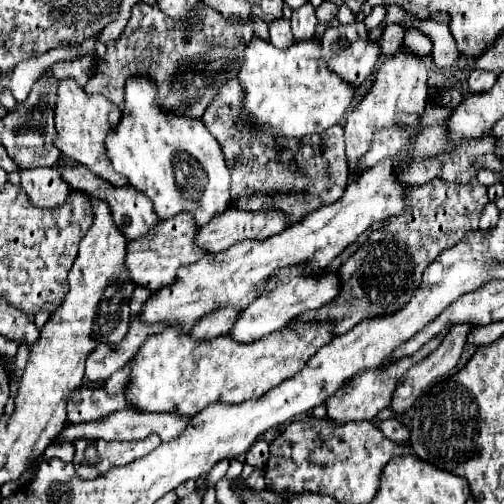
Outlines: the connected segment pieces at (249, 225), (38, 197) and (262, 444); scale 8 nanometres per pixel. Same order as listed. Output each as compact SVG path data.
M229 208L199 228L195 244L211 254L227 250L239 240L265 240L287 228L279 212L243 212Z
M55 166L21 170L21 188L27 192L29 200L35 206L43 208L59 206L59 202L65 202L71 192L67 186L63 186L63 180L59 178L59 170Z
M257 440L251 446L251 450L247 450L247 460L245 462L251 464L251 466L255 466L255 468L265 466L265 462L267 462L267 450L269 450L269 444L265 440Z

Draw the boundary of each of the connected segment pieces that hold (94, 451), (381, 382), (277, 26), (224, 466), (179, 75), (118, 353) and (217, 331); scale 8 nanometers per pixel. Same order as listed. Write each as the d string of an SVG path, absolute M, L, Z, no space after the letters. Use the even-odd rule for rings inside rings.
M157 434L147 436L145 440L133 442L103 442L103 440L79 440L75 442L75 470L81 478L97 478L101 472L107 472L117 466L125 466L137 458L147 456L161 444Z
M433 338L431 342L427 342L421 350L417 350L413 356L407 356L407 358L401 358L399 362L391 362L389 368L385 370L367 370L363 374L357 374L349 386L343 386L339 392L335 392L331 398L327 398L325 406L327 406L327 418L337 424L337 426L343 426L347 422L361 422L361 420L371 420L375 414L379 414L383 408L389 406L389 400L391 400L391 394L399 382L399 378L415 364L415 362L421 362L431 350L437 348L441 338Z
M279 18L277 22L271 22L269 32L271 32L271 44L277 46L277 48L281 48L281 50L289 48L295 42L293 34L291 34L289 20L285 20L285 18Z
M223 459L217 462L215 466L209 471L209 476L207 478L207 485L214 485L216 484L220 479L225 476L227 470L229 467L229 460Z
M143 2L133 6L131 18L121 34L119 40L111 42L105 58L97 60L97 68L91 74L87 86L83 88L87 94L101 94L117 106L125 102L125 80L131 76L147 76L153 78L159 86L157 100L163 110L175 110L177 116L185 114L189 118L201 118L207 106L213 102L217 90L231 78L237 78L245 46L253 38L253 22L229 22L221 14L215 14L207 4L203 4L207 14L203 16L205 22L191 30L187 30L171 18L163 16L163 12L155 6L147 6ZM189 36L189 38L187 38ZM213 46L213 48L211 48ZM167 78L167 86L161 86Z
M133 318L127 336L119 344L99 344L97 350L87 356L87 380L105 382L113 372L123 368L135 356L135 350L139 350L147 336L161 332L163 328L165 324L143 324Z
M229 306L227 310L215 310L215 314L209 314L199 324L195 324L195 328L191 330L191 338L211 340L211 338L223 336L231 330L237 316L239 316L239 310L235 310L233 306Z

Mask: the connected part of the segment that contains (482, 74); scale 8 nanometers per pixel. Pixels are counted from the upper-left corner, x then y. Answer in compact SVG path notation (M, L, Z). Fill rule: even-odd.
M471 70L469 78L467 78L467 90L473 94L485 92L495 84L495 78L497 78L497 74L491 74L485 70Z

